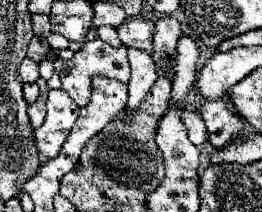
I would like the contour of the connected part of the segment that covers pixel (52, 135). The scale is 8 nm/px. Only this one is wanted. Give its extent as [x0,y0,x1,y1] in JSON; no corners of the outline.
[34,89,80,163]

